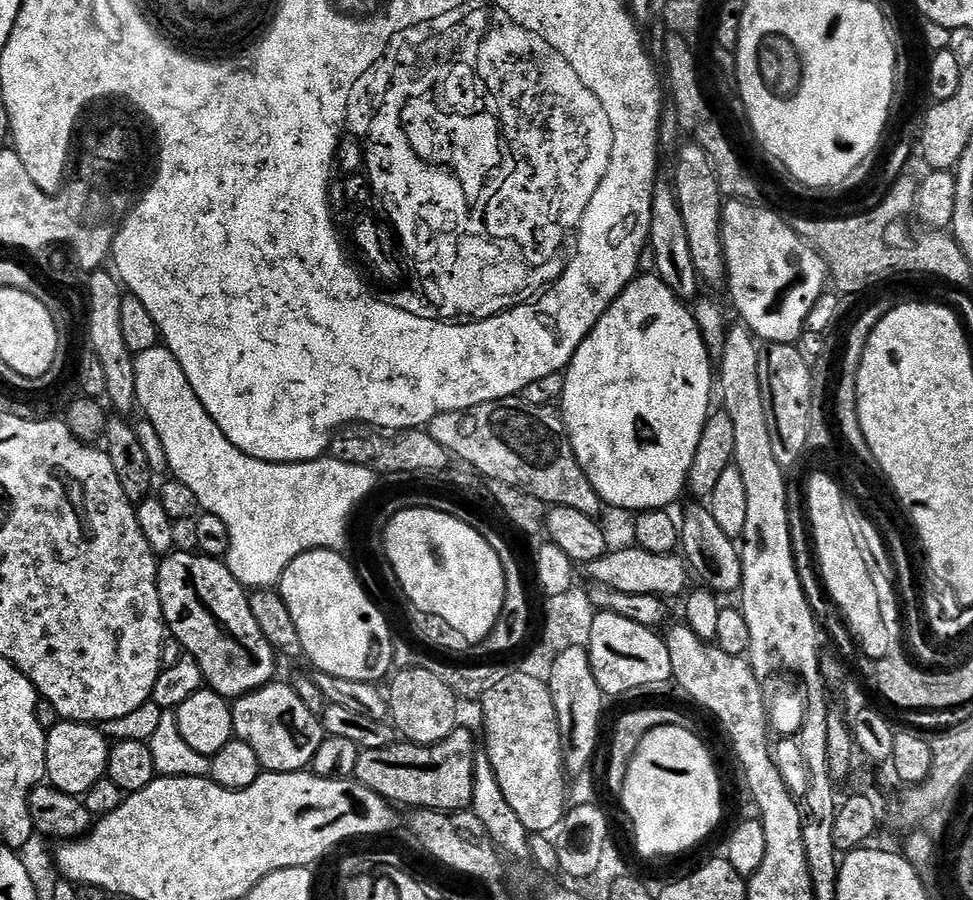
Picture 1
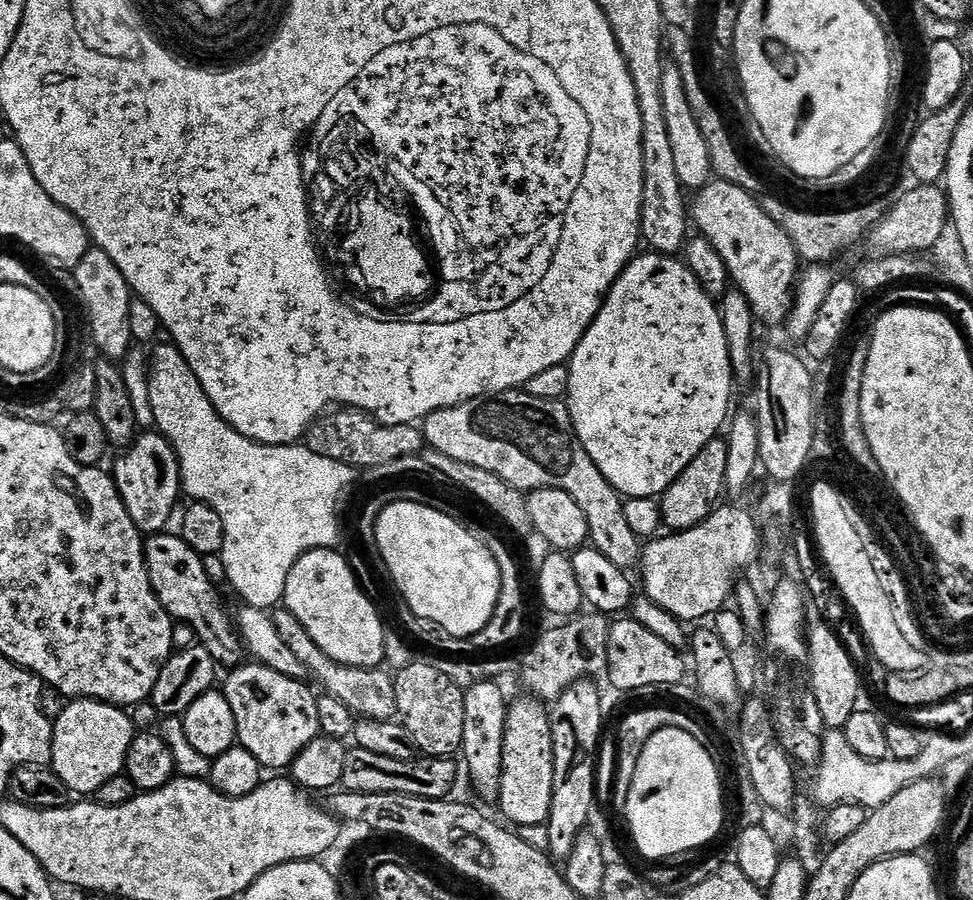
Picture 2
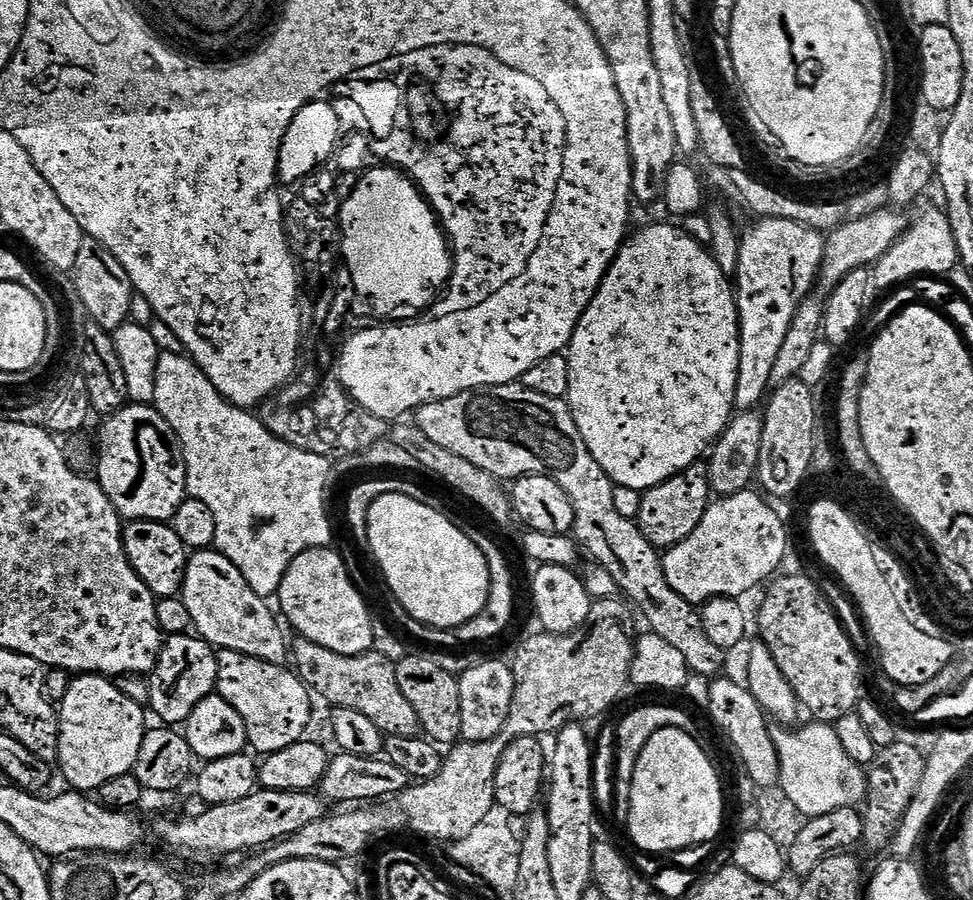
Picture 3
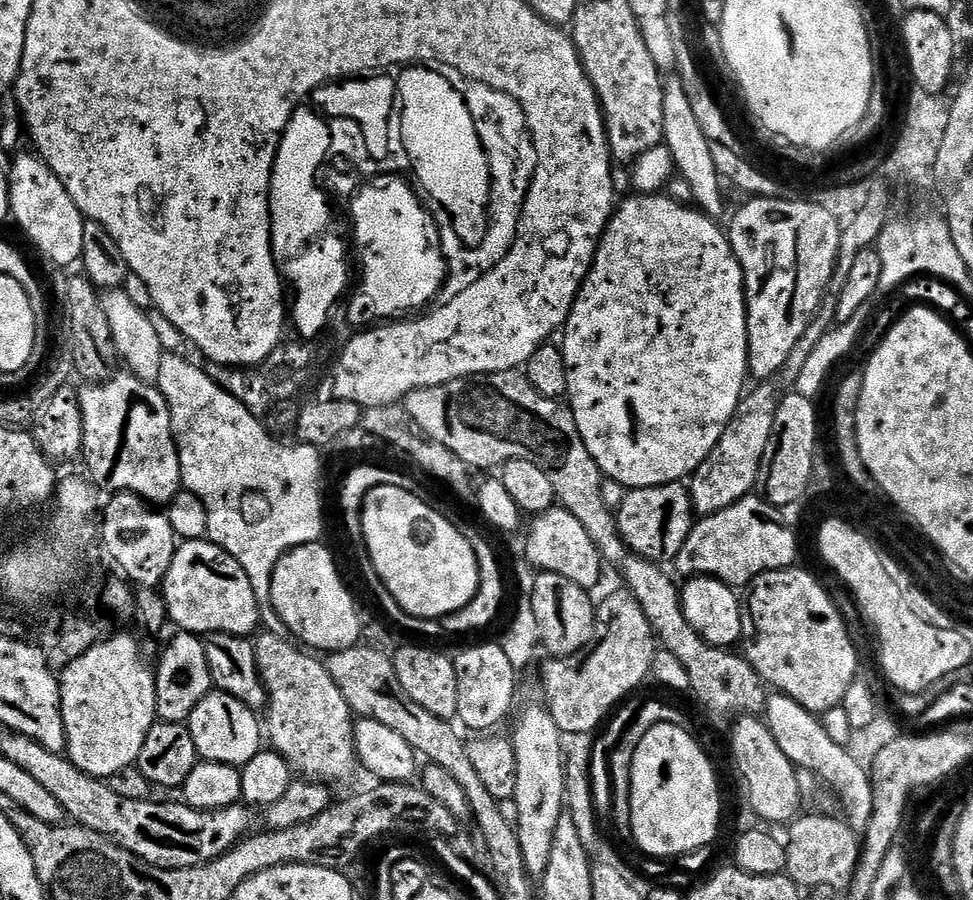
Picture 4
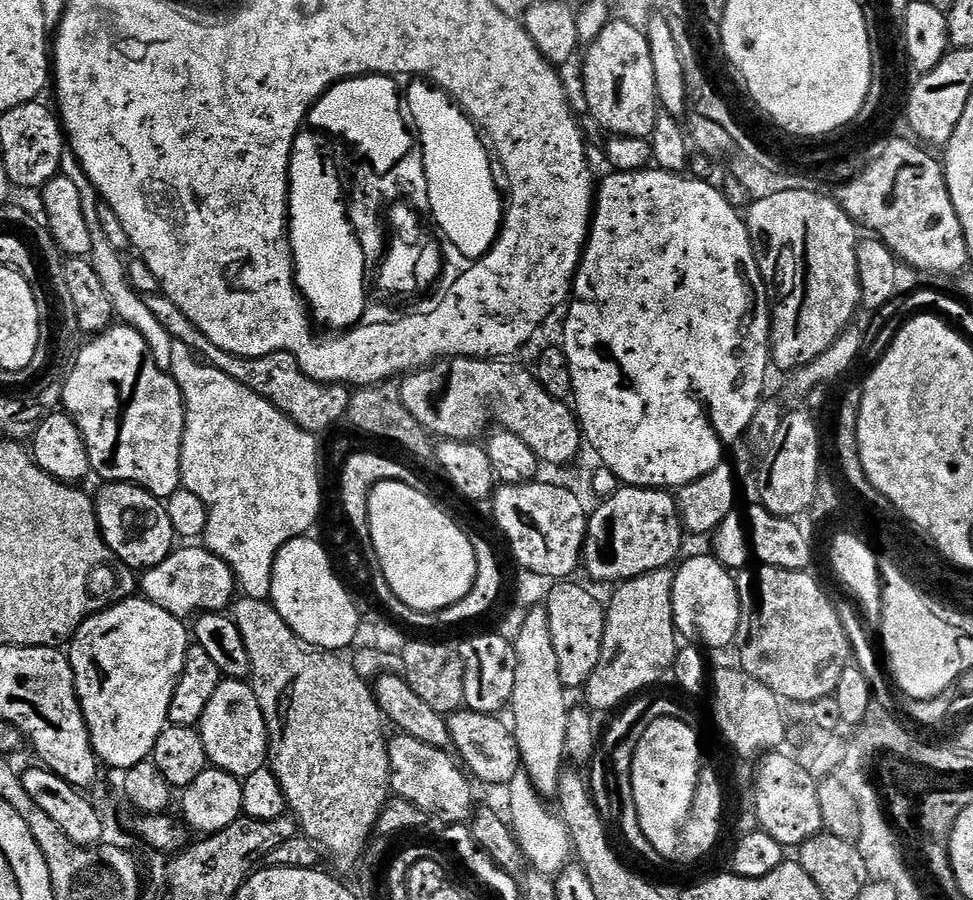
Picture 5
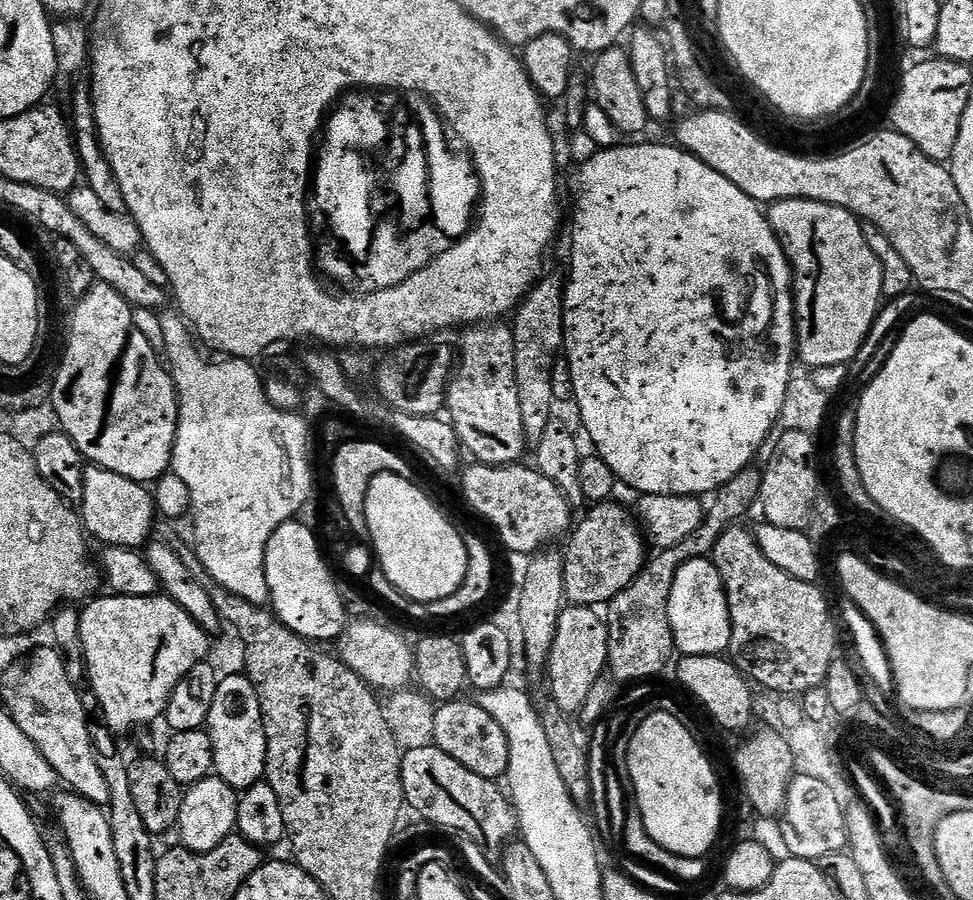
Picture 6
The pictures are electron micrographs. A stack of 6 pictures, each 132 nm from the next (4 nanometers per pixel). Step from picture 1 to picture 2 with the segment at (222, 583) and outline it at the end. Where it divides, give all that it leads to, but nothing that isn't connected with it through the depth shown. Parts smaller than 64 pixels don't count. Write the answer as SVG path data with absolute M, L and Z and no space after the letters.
M152 534L144 541L144 561L148 567L148 577L152 583L154 594L158 602L171 614L173 621L189 624L192 632L197 636L199 643L216 660L217 665L231 670L239 668L246 660L246 649L243 640L240 639L240 633L234 623L233 613L224 609L224 604L220 601L220 592L212 585L212 580L208 577L208 572L204 569L205 561L191 548L180 534L168 536L169 534Z

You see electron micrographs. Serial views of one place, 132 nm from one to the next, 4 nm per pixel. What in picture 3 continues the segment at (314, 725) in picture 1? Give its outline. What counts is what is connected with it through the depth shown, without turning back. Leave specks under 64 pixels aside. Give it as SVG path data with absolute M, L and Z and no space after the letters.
M234 650L217 651L216 661L220 667L216 692L226 702L230 702L230 706L234 706L238 714L242 714L253 753L267 754L286 750L286 746L294 746L305 739L307 732L304 731L312 720L314 696L291 667L262 662Z

